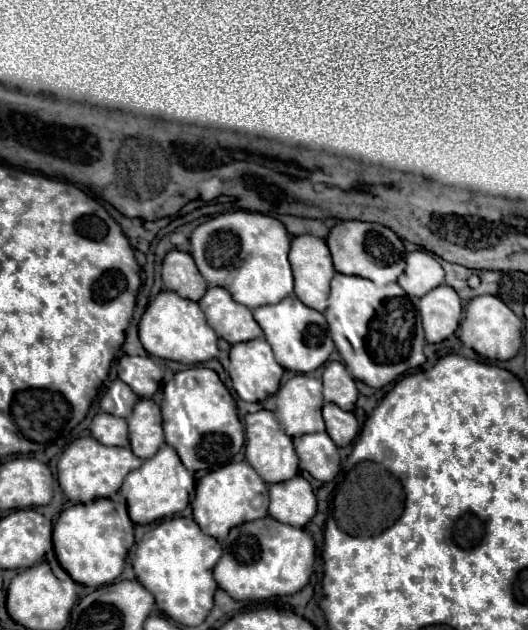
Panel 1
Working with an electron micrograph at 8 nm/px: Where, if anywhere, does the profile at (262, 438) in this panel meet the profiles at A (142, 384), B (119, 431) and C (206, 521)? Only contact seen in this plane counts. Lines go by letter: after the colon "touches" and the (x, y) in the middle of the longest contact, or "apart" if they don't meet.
A: apart
B: apart
C: touches (257, 472)

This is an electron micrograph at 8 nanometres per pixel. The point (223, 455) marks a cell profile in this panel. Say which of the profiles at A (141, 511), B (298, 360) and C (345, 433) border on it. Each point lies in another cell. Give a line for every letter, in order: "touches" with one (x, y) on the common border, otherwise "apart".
A: touches (180, 459)
B: apart
C: apart

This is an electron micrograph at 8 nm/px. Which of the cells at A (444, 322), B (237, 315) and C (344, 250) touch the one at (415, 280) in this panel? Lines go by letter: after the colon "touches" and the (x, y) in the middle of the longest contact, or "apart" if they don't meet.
A: touches (431, 290)
B: apart
C: touches (404, 268)

